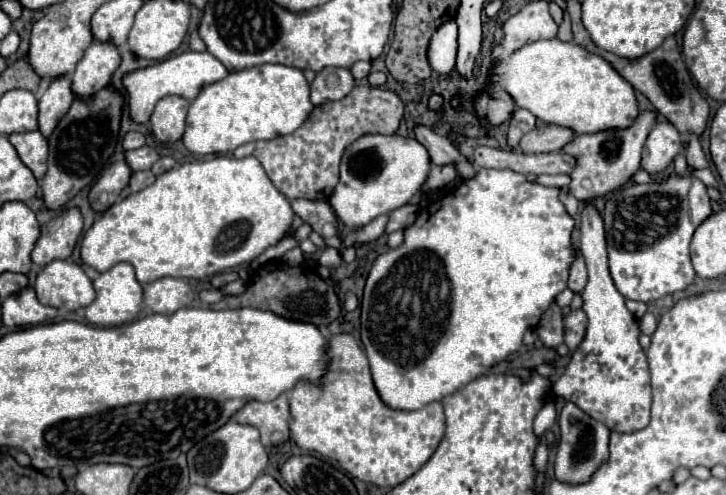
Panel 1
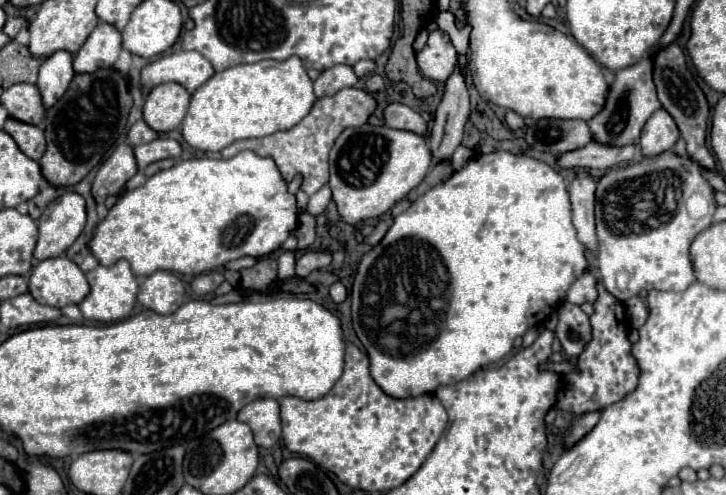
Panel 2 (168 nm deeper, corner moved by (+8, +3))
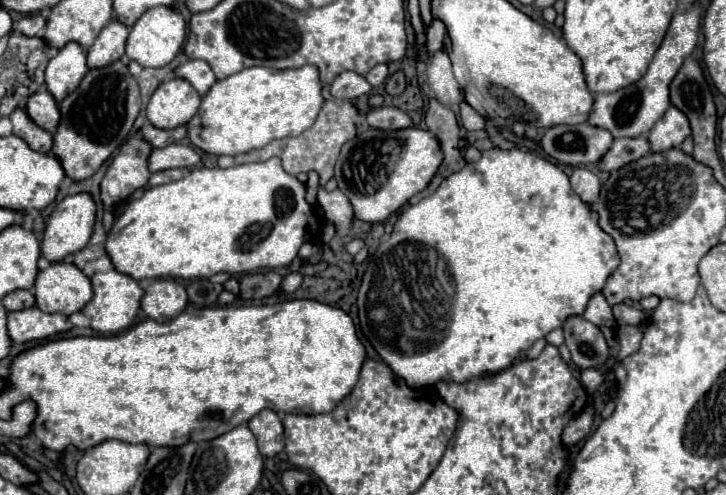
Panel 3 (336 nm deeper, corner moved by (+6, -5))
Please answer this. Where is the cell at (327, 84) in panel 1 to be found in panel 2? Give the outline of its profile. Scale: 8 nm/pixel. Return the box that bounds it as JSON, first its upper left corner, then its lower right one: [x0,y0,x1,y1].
[313,65,357,97]

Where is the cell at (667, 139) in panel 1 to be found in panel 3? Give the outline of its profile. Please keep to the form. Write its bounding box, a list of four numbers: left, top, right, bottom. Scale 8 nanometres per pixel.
[647,107,691,151]

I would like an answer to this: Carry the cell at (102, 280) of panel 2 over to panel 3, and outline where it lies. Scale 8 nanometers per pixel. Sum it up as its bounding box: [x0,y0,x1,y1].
[83,271,143,333]

